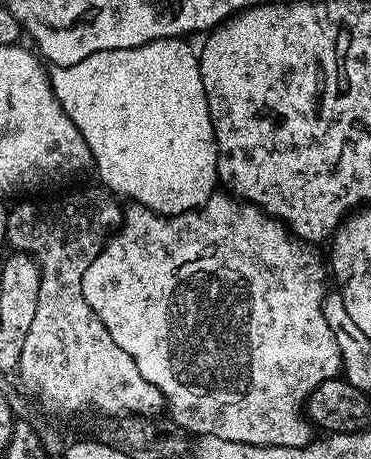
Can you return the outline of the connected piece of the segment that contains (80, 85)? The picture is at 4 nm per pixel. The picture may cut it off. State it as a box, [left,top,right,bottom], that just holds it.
[51,36,219,216]

